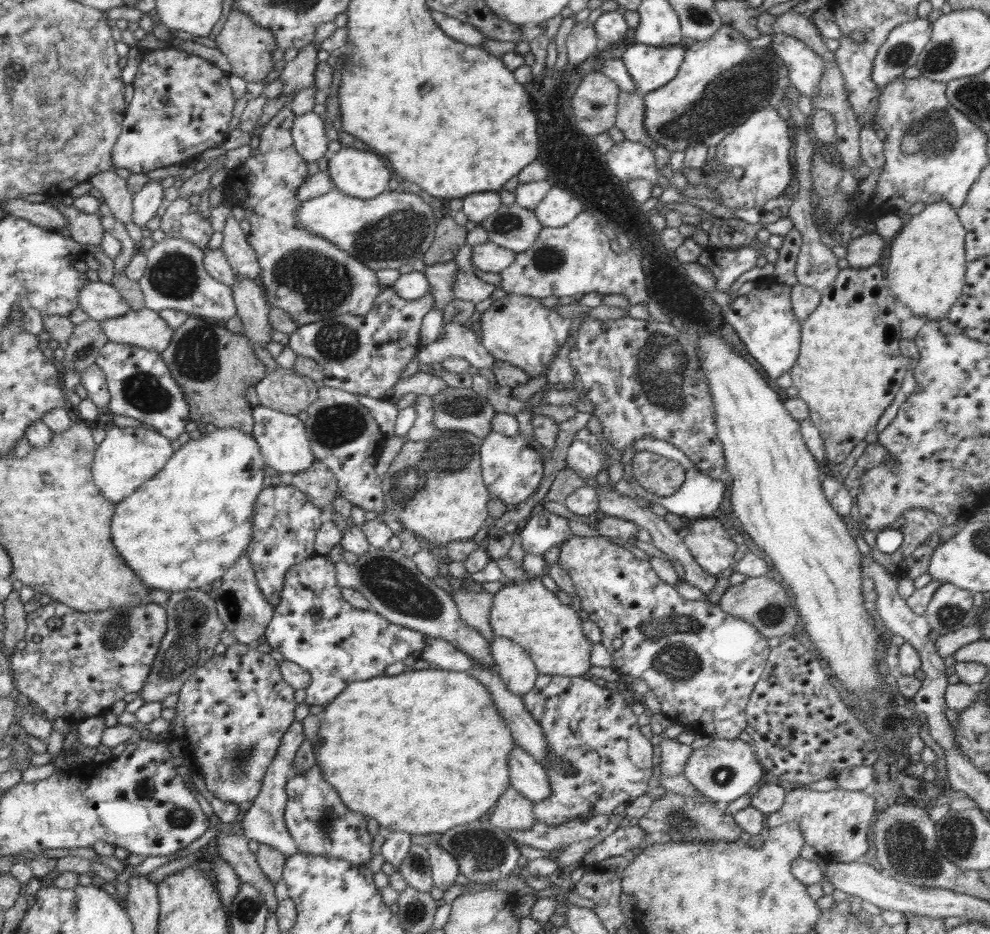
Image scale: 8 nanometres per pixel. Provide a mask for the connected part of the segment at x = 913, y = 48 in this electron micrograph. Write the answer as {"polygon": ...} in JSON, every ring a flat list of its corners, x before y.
{"polygon":[[918,16,890,30,888,38,876,52,872,68,872,79,878,83,880,90,894,78,903,75,906,68,915,65,931,34,930,20]]}

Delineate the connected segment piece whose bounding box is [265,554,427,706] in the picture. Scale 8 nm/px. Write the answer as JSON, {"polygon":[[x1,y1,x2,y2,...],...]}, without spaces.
{"polygon":[[316,555,304,559,300,563,294,564,294,566,288,569,286,576,284,578,284,586,281,592,281,599,278,605,273,611,273,618,271,622,267,625,265,630,266,641,273,650,277,650,285,660,292,661,294,664,298,664,303,670,306,670,311,676,312,681,310,685,305,689,306,700,304,702,308,706,314,706,314,704,325,706,328,702,332,702,336,696,340,695,351,683,366,681,375,677,380,677,384,675,385,669,394,664,395,662,402,662,407,660,410,656,418,657,424,648,427,648,427,636,417,632,417,630,412,630,404,626,396,625,390,623,386,618,379,616,374,611,370,610,359,610,348,603,344,597,342,597,342,591,340,585,338,585,338,579,336,579,336,567,334,567,334,562,325,555]]}

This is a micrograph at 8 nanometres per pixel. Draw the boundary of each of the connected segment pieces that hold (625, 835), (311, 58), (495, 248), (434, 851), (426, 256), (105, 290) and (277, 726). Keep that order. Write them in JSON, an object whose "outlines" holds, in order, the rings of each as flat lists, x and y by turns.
{"outlines":[[[638,825,618,827,615,832,606,836,584,855,582,864,595,863,612,856,624,854,624,852,638,847,642,843,644,835,646,835,646,832]],[[313,42,308,43,308,45,303,45,292,61,285,64,278,77,283,82,280,95,292,95,292,93,297,93,300,89,315,86,314,72,319,62,316,59,318,51,319,48]],[[493,242,472,246,471,263,483,272,502,273,515,262,516,253]],[[436,842,428,845,431,875,433,884,442,891,447,891,452,885,461,880,458,861,452,853,444,851]],[[451,216,437,222,437,230,430,245,421,258,426,265,446,264,453,261,458,250,466,245,466,234,470,226,462,226]],[[89,282,78,294,78,306,97,321,124,316,130,304,122,298,120,291,110,283]],[[232,644,224,654,213,655,186,680,174,708,176,717,170,721,169,740,176,740,182,745,188,763,204,791,224,802,240,806,240,812,244,813,262,788,266,768,276,757,282,736,296,720,296,689,282,678,278,664,270,654,258,652,252,644]]]}

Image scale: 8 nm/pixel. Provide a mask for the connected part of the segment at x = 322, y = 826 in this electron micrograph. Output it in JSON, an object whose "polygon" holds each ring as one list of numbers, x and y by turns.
{"polygon":[[314,765,300,775,290,776,285,788,287,794,285,825,294,839,298,853,304,856,312,854,312,856,338,858,362,865,372,860,374,837,368,831,368,818,344,805,338,791,324,779,320,765]]}

